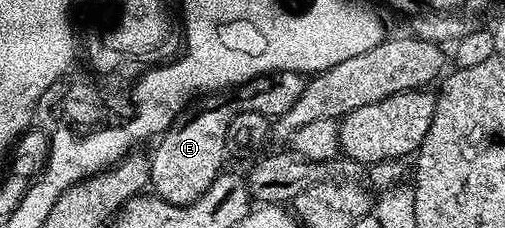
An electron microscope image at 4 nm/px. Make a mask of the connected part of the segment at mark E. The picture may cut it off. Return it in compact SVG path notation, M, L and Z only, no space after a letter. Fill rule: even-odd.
M271 72L268 76L264 76L258 80L250 80L247 84L240 84L238 88L234 89L233 94L224 95L222 98L224 100L219 100L216 104L207 104L204 108L199 108L194 112L194 110L188 111L186 115L182 117L178 122L171 125L166 132L163 133L161 139L158 141L159 144L155 148L155 153L150 153L149 159L151 161L151 182L150 187L153 189L154 195L160 196L163 200L166 200L168 204L191 204L197 198L201 198L201 194L205 194L205 190L209 190L209 186L214 180L219 177L219 173L224 171L225 164L223 164L223 155L228 155L229 149L227 146L227 135L229 134L229 122L233 122L233 118L238 114L238 112L260 112L265 114L269 118L278 118L284 116L285 113L291 109L293 102L297 102L297 98L301 98L301 93L305 90L307 85L308 77L303 74L288 74L285 72Z

